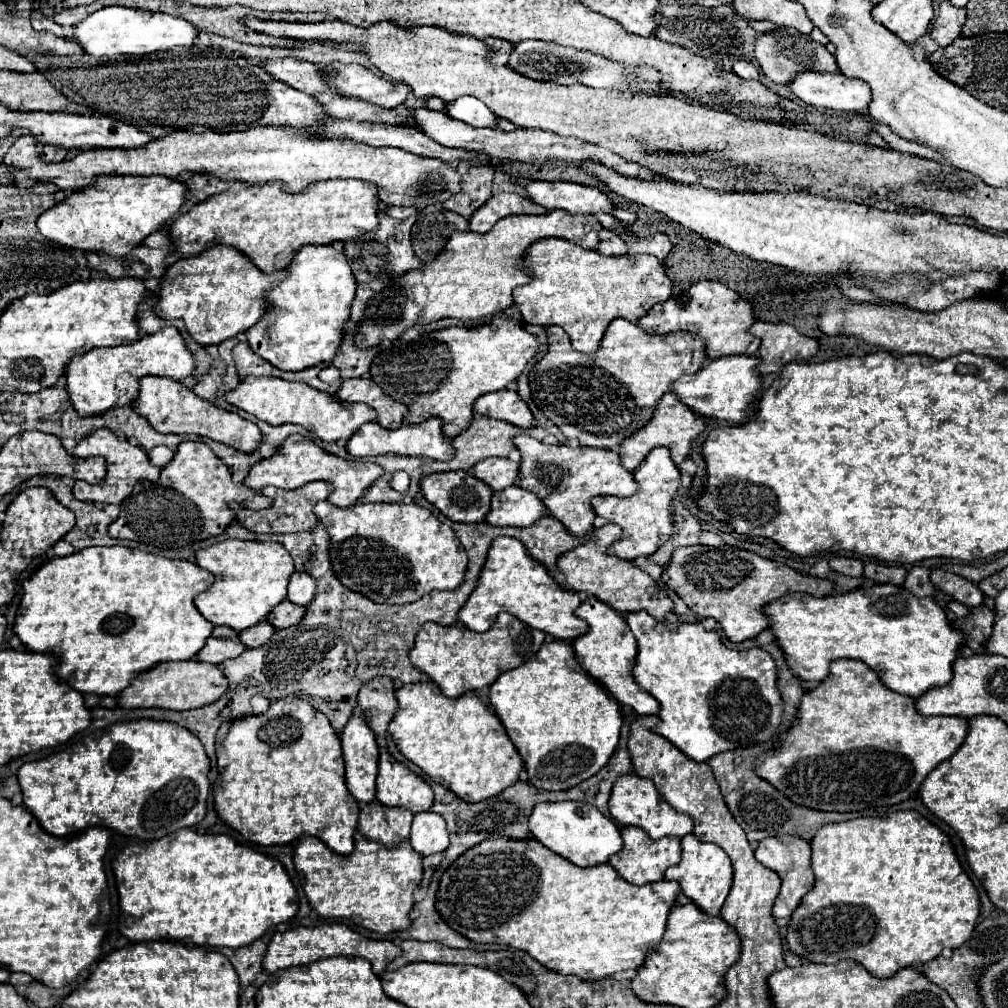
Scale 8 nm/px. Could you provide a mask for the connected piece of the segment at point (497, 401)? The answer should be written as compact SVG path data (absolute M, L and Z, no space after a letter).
M498 390L490 392L486 396L480 396L474 402L474 410L482 416L498 418L504 422L510 422L520 428L530 428L532 426L532 412L530 408L520 400L518 392L514 390Z

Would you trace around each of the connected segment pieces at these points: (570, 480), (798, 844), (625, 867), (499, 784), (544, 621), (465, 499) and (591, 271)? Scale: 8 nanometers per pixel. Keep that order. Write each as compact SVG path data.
M514 436L514 446L520 452L520 470L518 480L520 488L536 494L540 502L548 508L550 516L558 518L570 530L570 534L584 538L592 530L596 518L590 500L596 494L614 494L630 496L638 492L638 484L632 472L624 470L618 454L604 448L586 448L586 446L546 446L530 436Z
M770 836L770 838L764 838L762 842L758 842L758 848L754 854L760 864L774 870L782 880L780 894L774 902L774 918L776 920L790 918L792 910L798 908L802 896L808 894L814 886L814 872L810 868L810 844L798 836Z
M626 826L626 828L622 828L622 840L624 840L624 848L618 854L614 854L608 862L630 884L650 884L650 882L664 880L666 868L676 866L680 862L680 838L652 840L644 830Z
M434 682L404 684L396 690L398 710L388 724L396 748L422 768L426 776L452 790L464 802L480 802L498 796L516 784L524 770L518 750L506 736L496 714L474 692L448 698Z
M502 536L490 544L480 580L464 608L458 612L458 620L474 632L484 632L494 624L498 612L508 612L530 628L542 630L560 640L574 640L588 632L588 624L580 618L574 618L578 604L578 594L562 590L546 572L546 568L526 554L526 548L520 540Z
M438 472L430 474L420 480L420 490L424 492L424 498L436 506L446 518L454 522L482 522L486 514L490 512L490 498L492 498L492 488L486 486L482 480L474 478L468 472Z
M544 238L530 244L522 258L522 270L532 276L524 286L514 288L514 304L524 322L540 326L562 326L574 350L592 354L614 318L630 322L672 296L672 280L654 256L602 256L564 238Z

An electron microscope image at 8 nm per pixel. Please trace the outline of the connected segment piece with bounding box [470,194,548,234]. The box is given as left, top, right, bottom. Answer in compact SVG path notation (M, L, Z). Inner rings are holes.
M494 194L482 208L470 216L472 232L488 232L498 220L512 214L546 214L548 210L518 194Z

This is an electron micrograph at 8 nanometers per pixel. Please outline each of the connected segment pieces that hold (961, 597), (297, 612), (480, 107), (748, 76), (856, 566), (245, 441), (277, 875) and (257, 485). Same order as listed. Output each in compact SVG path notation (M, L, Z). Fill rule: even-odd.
M934 570L930 576L932 584L942 590L944 594L952 596L954 600L962 602L964 606L980 606L984 600L984 594L978 590L978 586L962 576L956 576L952 572L944 572L944 570Z
M282 602L282 606L274 606L274 610L270 610L270 614L266 616L266 620L274 626L274 628L288 628L298 624L306 614L304 606L296 606L292 602Z
M462 96L446 104L448 116L474 128L498 128L498 118L474 96Z
M736 60L736 62L732 64L732 72L734 72L736 76L744 78L744 80L758 80L758 78L760 78L758 68L756 68L752 62L748 62L748 60Z
M832 558L830 568L844 576L862 576L864 564L858 558Z
M144 376L138 384L138 398L132 402L134 410L150 422L150 426L162 434L194 434L204 436L216 442L222 442L240 452L254 452L262 440L262 434L256 424L240 418L234 412L216 408L214 404L202 400L192 390L184 388L180 382L158 376Z
M184 828L184 830L178 830L174 834L164 836L160 840L152 840L152 842L144 842L144 844L128 842L122 848L122 852L114 858L112 870L114 870L114 876L116 876L120 908L122 908L122 914L120 914L120 920L118 920L118 932L124 938L132 940L132 942L140 942L140 940L176 940L176 942L182 942L182 944L188 944L188 946L228 946L228 948L238 948L238 946L248 946L250 942L260 938L270 926L276 926L280 922L290 920L298 910L298 896L296 896L296 890L294 890L284 866L278 860L274 860L274 858L270 858L266 854L260 854L260 852L248 848L248 846L238 844L232 836L226 836L226 834L198 834L192 828Z
M292 434L288 436L282 446L276 450L274 456L264 458L260 462L256 462L244 484L256 492L260 492L264 486L276 486L276 488L286 488L286 490L294 490L304 486L306 482L314 482L314 480L326 480L334 486L334 492L330 494L328 502L332 502L338 508L348 508L352 504L356 504L356 500L364 494L364 490L376 480L380 478L382 468L372 464L372 462L362 462L362 460L344 460L338 458L330 452L324 452L320 446L316 446L312 440L302 438L300 434Z

